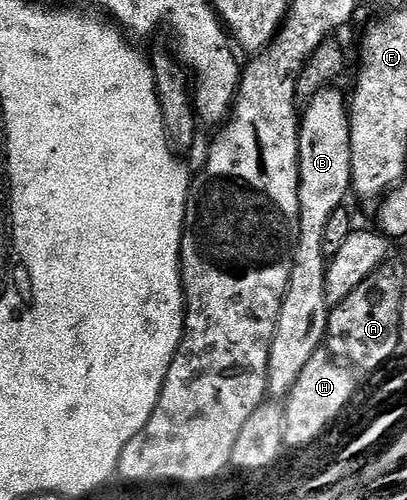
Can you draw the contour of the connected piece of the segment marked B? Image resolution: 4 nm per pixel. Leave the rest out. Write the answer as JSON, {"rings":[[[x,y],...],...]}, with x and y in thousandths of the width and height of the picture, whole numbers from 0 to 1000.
{"rings":[[[803,176],[776,184],[749,206],[737,228],[732,254],[732,390],[737,392],[737,464],[732,486],[722,498],[722,534],[703,590],[688,616],[683,654],[668,680],[663,698],[663,762],[658,780],[676,798],[693,800],[713,786],[727,768],[737,744],[767,720],[776,702],[794,698],[801,674],[806,606],[801,602],[801,528],[803,514],[796,504],[796,456],[806,456],[806,440],[816,440],[816,424],[835,416],[853,402],[850,386],[865,380],[860,354],[865,328],[860,326],[860,224],[855,196],[845,186]]]}

